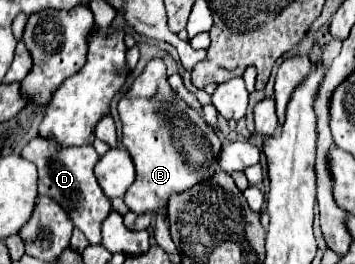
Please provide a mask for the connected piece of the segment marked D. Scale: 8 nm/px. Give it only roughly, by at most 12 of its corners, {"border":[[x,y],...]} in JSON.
{"border":[[37,137],[21,153],[39,195],[57,201],[89,243],[113,211],[91,145]]}

